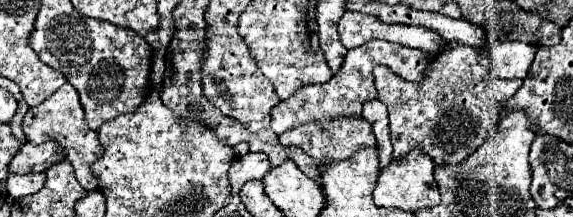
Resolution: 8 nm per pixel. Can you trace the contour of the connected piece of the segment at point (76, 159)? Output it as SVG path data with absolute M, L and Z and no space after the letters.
M64 83L42 105L36 105L34 109L28 109L28 113L24 117L24 135L26 135L26 141L30 141L32 145L40 145L40 143L46 143L46 141L56 141L64 149L66 159L72 163L78 183L86 191L98 189L98 181L94 179L94 173L90 171L90 165L94 163L94 159L98 159L98 155L102 155L102 147L100 147L100 141L98 141L98 131L92 131L88 127L88 123L84 121L84 109L80 105L76 89L70 83Z

